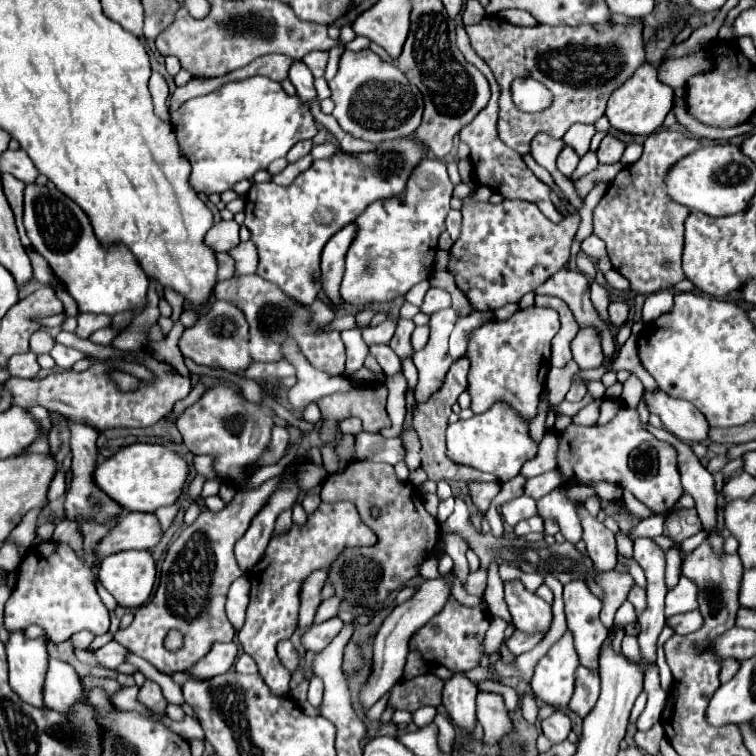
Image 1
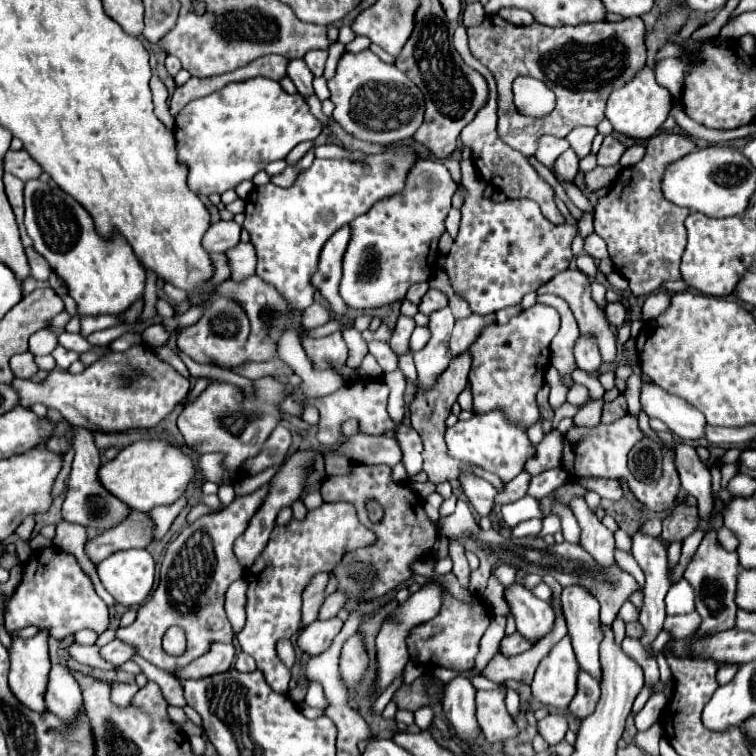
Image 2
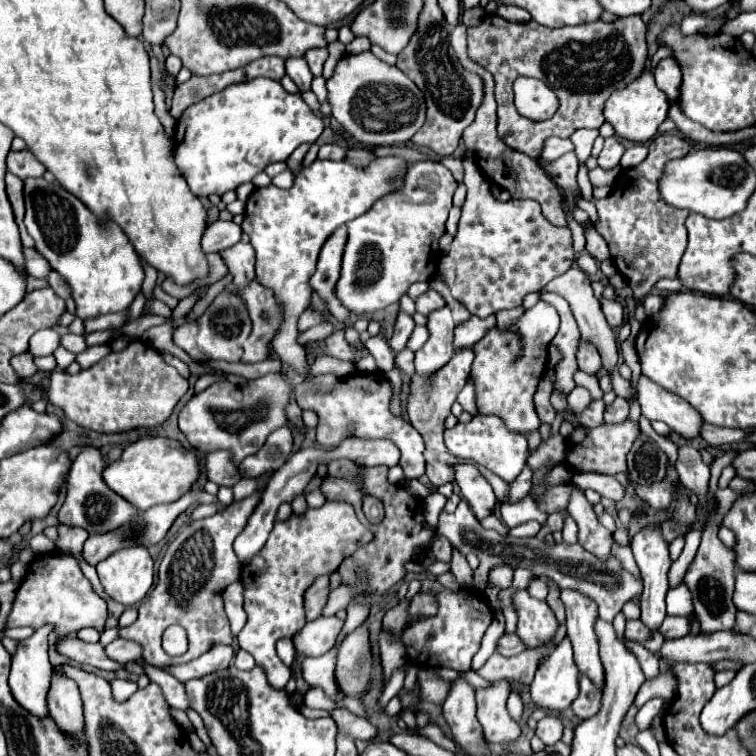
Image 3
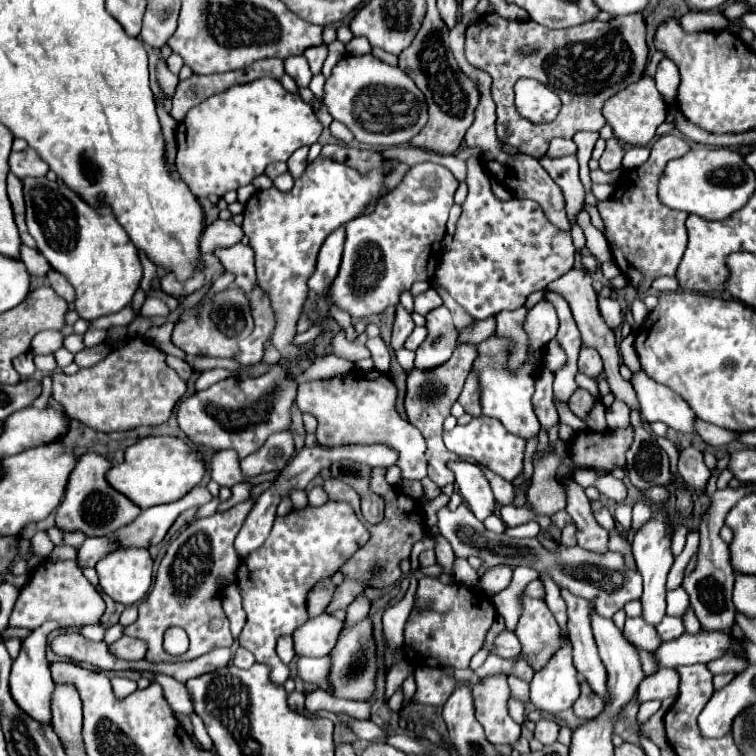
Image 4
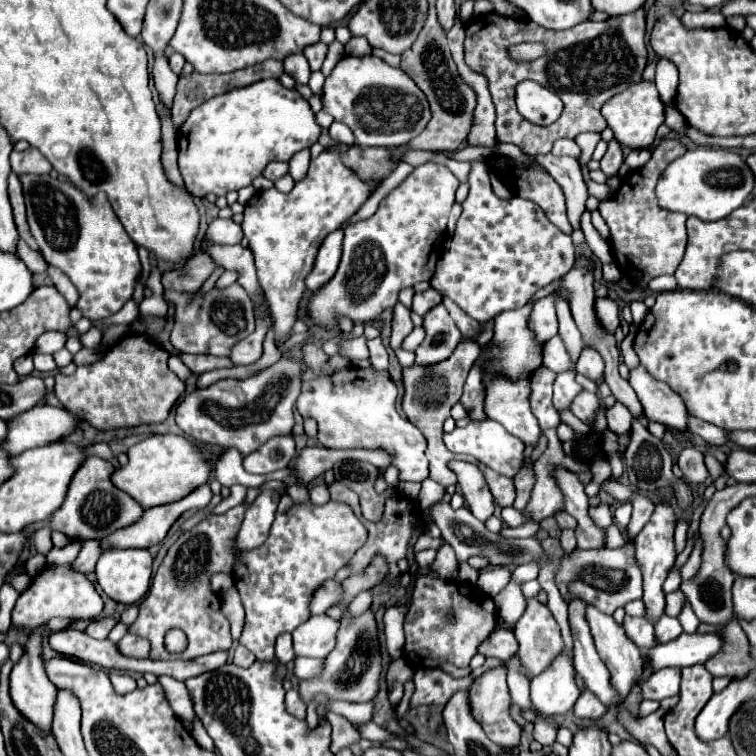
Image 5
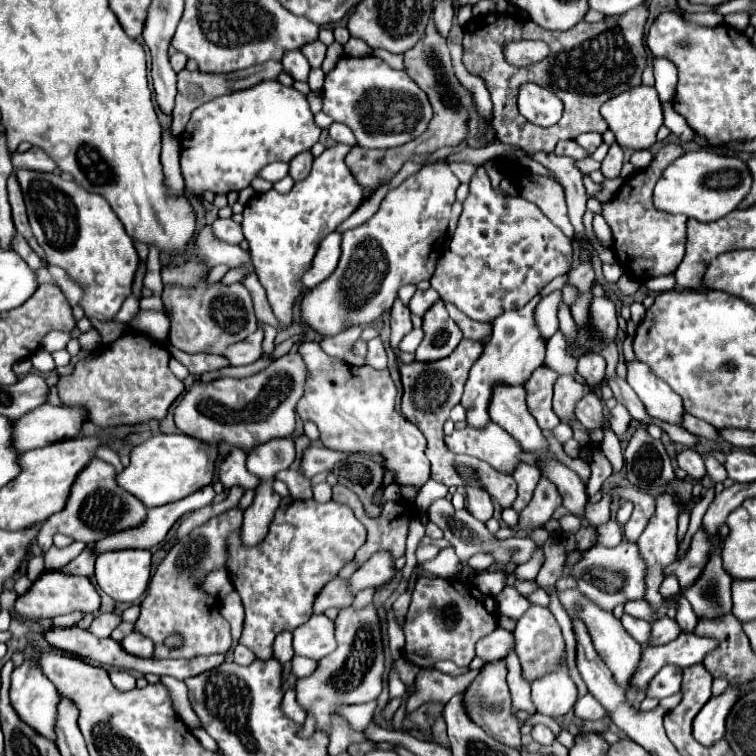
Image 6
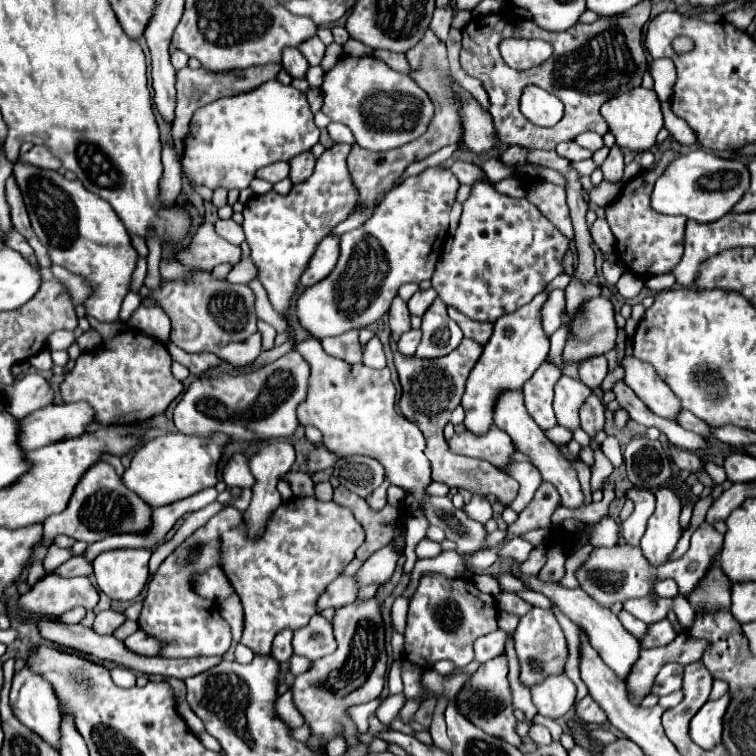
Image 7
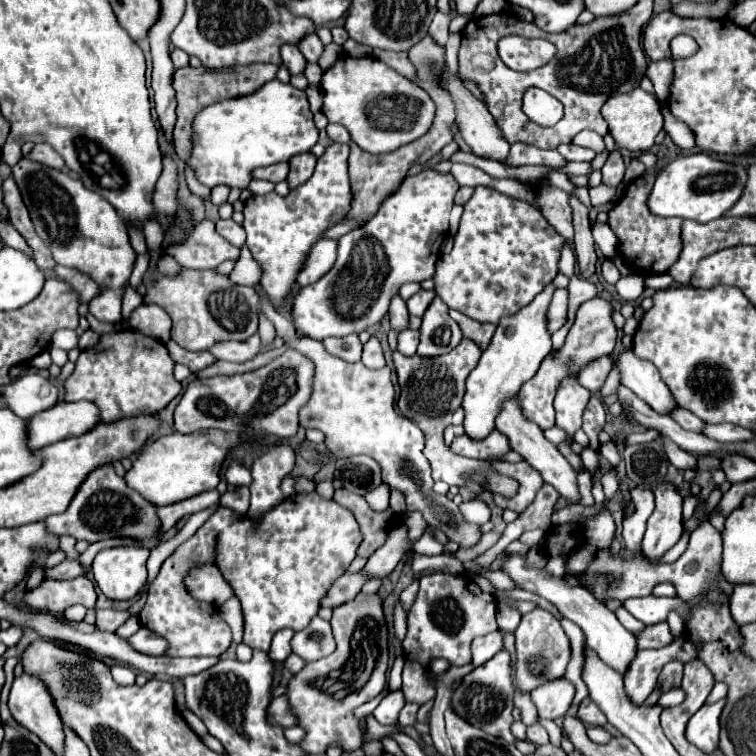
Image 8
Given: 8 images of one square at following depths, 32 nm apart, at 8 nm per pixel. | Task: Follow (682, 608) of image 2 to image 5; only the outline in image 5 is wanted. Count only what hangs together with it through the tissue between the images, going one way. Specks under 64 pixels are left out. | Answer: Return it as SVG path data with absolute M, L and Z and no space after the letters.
M680 590L668 594L666 596L666 615L677 617L680 614L680 610L682 610L682 606L684 606L684 602L686 602L686 598L682 596Z

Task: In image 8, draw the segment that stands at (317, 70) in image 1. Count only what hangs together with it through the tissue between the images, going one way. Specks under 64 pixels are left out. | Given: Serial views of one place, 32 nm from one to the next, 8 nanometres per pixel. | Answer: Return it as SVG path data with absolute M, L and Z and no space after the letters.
M312 32L312 34L306 34L306 36L298 42L298 48L300 48L300 52L304 54L304 58L306 58L308 62L318 62L318 58L320 58L320 54L322 54L322 50L324 50L324 44L322 44L320 38L316 36L316 32Z

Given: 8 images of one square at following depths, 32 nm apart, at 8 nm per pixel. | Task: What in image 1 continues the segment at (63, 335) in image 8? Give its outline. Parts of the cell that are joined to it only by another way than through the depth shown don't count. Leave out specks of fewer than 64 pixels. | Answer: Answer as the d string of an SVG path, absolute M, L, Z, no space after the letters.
M38 330L38 332L32 334L32 338L30 338L30 350L32 350L34 354L48 354L48 352L54 348L54 344L56 344L54 336L48 334L48 332L44 332L44 330Z

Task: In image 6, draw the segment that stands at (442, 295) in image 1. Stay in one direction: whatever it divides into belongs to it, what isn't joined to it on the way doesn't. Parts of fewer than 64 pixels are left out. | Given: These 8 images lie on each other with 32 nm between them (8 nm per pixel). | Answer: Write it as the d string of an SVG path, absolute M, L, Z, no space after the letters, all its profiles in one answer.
M428 288L428 290L424 290L424 292L422 292L422 290L416 290L416 294L412 296L408 308L410 308L412 314L424 316L424 312L426 312L438 298L440 298L440 296L438 296L436 290L432 290L432 288Z

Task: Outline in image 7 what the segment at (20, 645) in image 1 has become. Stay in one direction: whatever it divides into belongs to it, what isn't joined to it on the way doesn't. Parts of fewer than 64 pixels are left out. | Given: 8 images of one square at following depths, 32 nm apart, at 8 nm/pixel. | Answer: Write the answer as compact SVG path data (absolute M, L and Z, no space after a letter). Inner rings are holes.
M76 607L68 613L63 614L56 618L57 622L65 624L78 624L86 615L86 610L83 607ZM28 668L14 674L10 708L24 726L36 732L52 748L60 750L60 708L56 706L56 696L46 680L32 674Z

